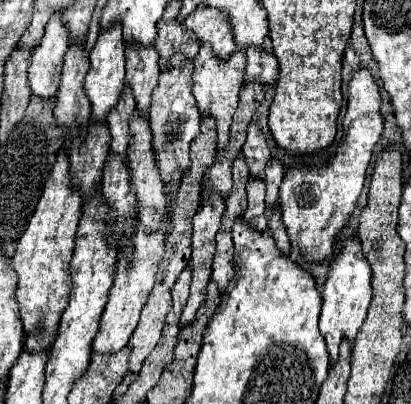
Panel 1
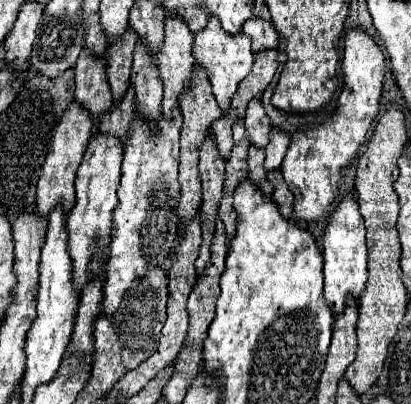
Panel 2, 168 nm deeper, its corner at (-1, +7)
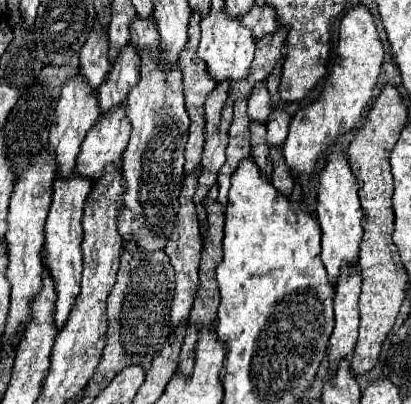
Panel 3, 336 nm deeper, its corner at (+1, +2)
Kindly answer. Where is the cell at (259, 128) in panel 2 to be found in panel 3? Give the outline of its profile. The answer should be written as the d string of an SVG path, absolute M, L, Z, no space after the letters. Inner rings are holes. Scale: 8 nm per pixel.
M258 82L252 88L252 94L248 98L248 114L250 114L252 120L258 120L262 124L268 122L268 114L270 114L270 94L268 94L264 82Z

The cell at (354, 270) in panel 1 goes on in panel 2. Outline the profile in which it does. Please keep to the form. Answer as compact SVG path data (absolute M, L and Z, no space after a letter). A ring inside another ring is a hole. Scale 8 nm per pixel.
M354 195L342 197L340 205L330 215L330 221L326 225L326 233L322 239L324 247L324 299L330 305L330 311L334 317L340 317L344 313L348 299L360 299L362 291L366 289L368 271L366 271L366 229L362 215L358 211L358 203Z

